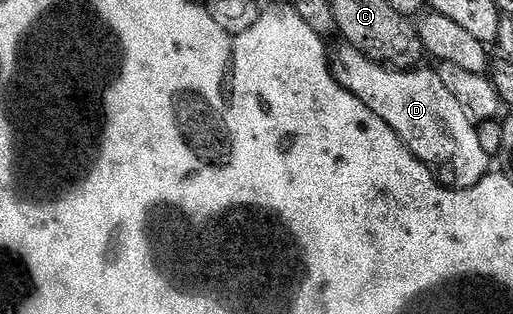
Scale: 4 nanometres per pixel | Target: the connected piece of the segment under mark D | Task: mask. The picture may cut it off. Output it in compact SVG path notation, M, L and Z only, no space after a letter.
M341 44L338 48L337 62L335 58L331 69L337 77L338 84L347 92L354 94L363 104L367 104L367 108L371 108L371 112L375 112L379 120L390 126L418 160L430 168L435 168L444 185L454 190L469 190L485 179L490 169L489 158L485 155L485 146L481 143L480 136L477 135L478 127L473 119L467 116L467 112L463 112L459 100L455 100L455 96L447 92L447 84L443 84L436 69L394 70L391 66L381 66L377 62L372 62L363 52L348 44Z

